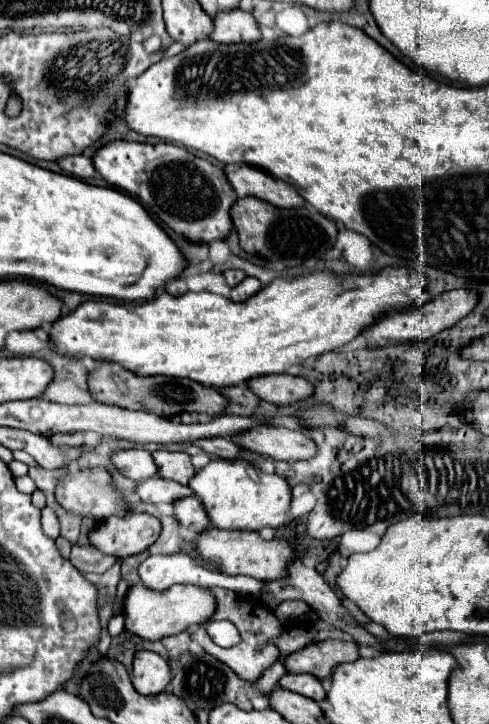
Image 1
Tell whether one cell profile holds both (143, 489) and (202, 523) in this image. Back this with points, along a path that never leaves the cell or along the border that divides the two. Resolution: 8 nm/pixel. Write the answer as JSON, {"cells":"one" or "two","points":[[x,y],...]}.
{"cells":"two","points":[[172,504],[176,502],[177,499],[185,498],[186,496],[194,494]]}

